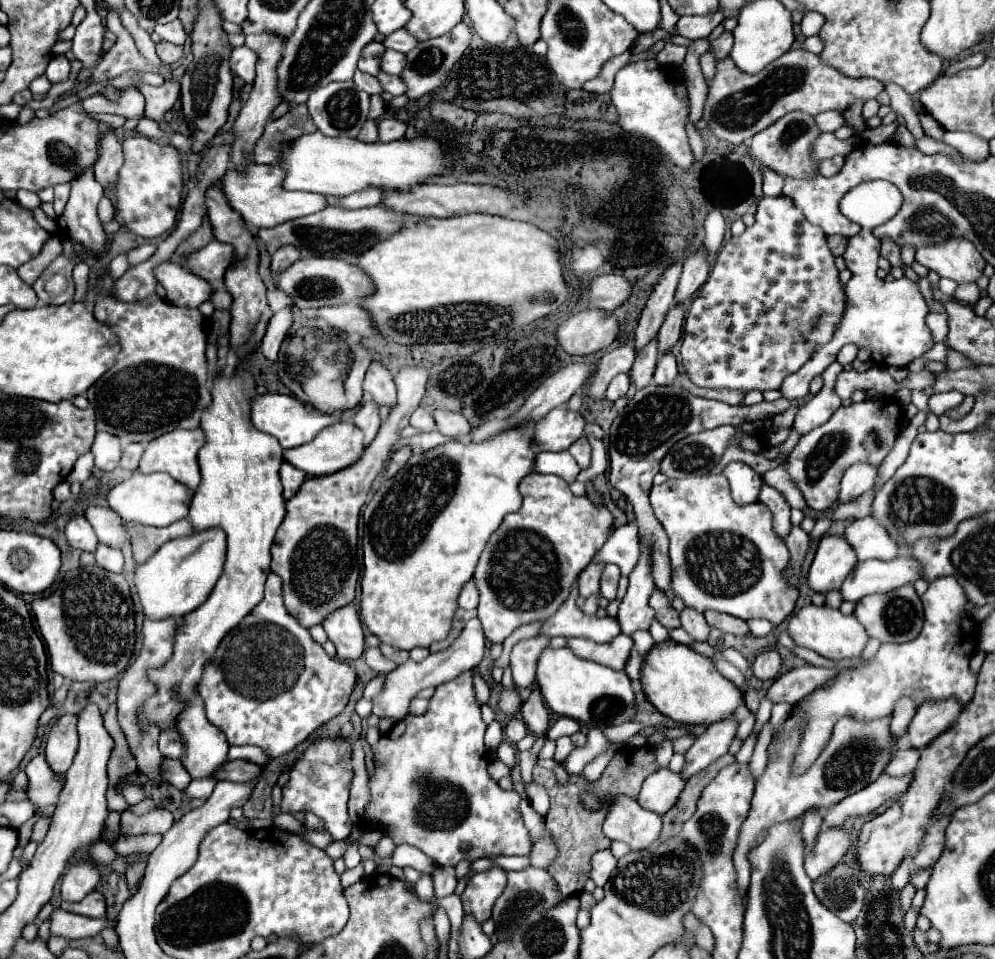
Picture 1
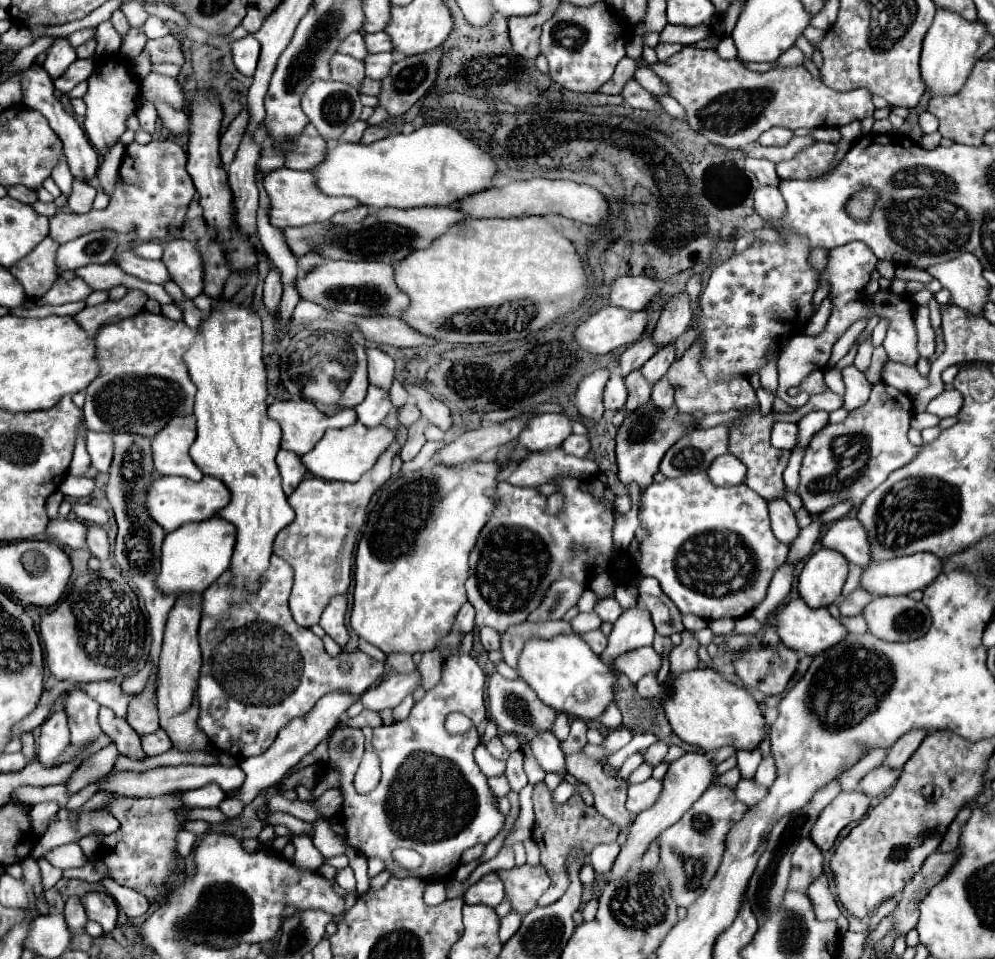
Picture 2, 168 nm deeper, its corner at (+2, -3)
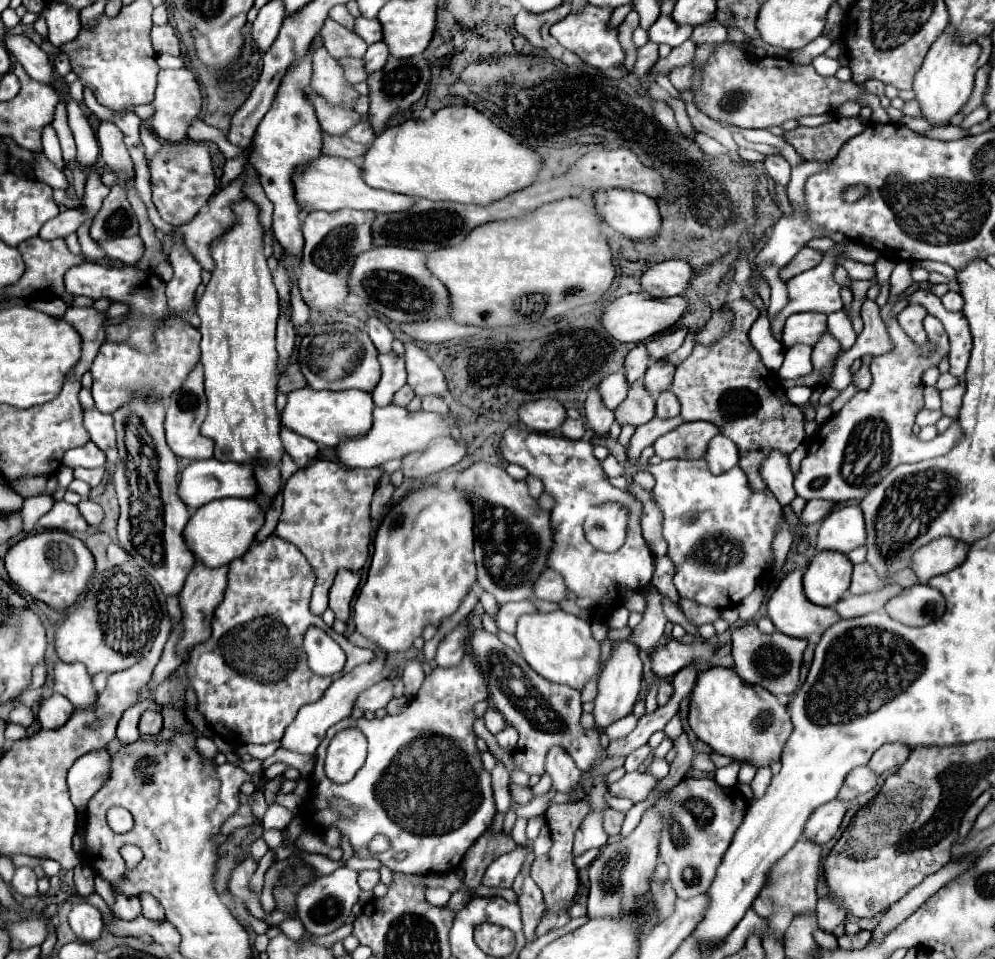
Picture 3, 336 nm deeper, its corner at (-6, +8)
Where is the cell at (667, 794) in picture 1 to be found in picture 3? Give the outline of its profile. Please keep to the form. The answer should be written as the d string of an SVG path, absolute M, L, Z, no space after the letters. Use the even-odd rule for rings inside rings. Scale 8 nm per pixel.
M631 772L631 774L625 774L619 782L613 782L609 786L609 792L613 792L613 796L623 796L633 802L643 802L647 800L647 796L657 784L659 784L659 778L651 774Z

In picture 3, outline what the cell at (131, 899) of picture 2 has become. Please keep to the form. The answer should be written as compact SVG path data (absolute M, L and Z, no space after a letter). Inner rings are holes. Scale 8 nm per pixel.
M143 892L143 894L139 894L139 900L141 900L141 908L143 908L143 916L145 918L149 918L149 920L165 920L163 908L153 896Z

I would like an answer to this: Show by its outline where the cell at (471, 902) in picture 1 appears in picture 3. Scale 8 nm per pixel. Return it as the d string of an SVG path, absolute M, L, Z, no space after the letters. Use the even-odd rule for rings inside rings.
M517 848L509 854L499 856L495 862L489 864L485 876L483 876L483 884L485 886L493 886L493 888L511 888L515 876L521 870L521 864L525 860L527 850Z

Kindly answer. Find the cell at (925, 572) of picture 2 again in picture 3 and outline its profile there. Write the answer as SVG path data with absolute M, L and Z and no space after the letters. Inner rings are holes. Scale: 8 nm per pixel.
M937 538L913 554L911 570L921 584L927 584L929 578L945 574L959 566L965 560L967 552L969 546L965 546L965 542L953 538Z

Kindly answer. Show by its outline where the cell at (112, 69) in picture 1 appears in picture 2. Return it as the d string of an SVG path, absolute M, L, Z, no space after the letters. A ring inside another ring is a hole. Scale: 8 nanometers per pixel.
M121 9L113 11L111 21L113 21L113 27L117 29L117 33L119 33L121 37L125 35L125 31L129 31L129 23L127 23L127 19L125 19L125 15L123 15L123 11L121 11Z

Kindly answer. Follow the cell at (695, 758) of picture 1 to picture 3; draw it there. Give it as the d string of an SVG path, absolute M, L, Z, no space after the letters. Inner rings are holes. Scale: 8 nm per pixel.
M661 790L655 798L655 804L643 814L639 826L623 840L615 840L607 844L601 854L589 866L589 902L587 914L589 918L597 916L617 916L623 910L633 910L637 898L641 898L649 890L649 878L657 864L657 832L661 830L661 812L657 810L657 802L667 798L669 790Z

